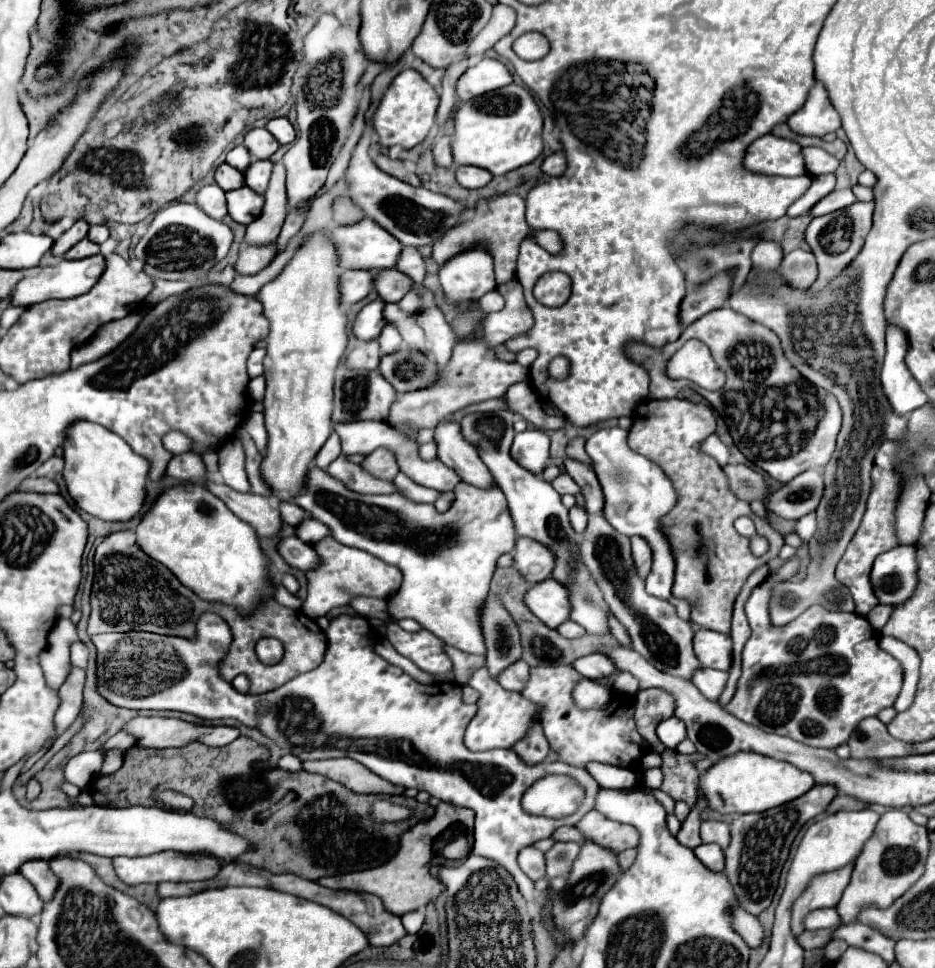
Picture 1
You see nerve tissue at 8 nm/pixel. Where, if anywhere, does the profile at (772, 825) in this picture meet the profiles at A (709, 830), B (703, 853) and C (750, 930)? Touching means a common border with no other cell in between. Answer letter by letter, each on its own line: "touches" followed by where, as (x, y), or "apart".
A: touches (730, 836)
B: touches (724, 859)
C: touches (748, 912)

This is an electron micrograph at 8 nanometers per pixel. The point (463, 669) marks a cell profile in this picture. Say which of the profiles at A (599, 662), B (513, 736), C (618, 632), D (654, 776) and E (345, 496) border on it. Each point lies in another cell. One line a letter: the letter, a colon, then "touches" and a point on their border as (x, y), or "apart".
A: apart
B: touches (473, 671)
C: apart
D: apart
E: touches (462, 651)

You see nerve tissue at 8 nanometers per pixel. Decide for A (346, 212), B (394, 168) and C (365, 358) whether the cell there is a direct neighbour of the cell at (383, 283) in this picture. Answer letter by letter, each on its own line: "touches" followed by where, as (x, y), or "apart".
A: apart
B: apart
C: apart

